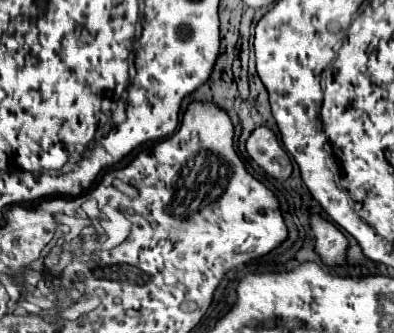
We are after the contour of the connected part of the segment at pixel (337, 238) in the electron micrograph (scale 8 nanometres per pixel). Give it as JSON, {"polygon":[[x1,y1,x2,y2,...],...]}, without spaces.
{"polygon":[[319,215,311,217,311,229,317,239,315,251,323,259,327,267,337,267,345,263,345,251,347,251,347,239,345,235,329,221,325,221]]}

